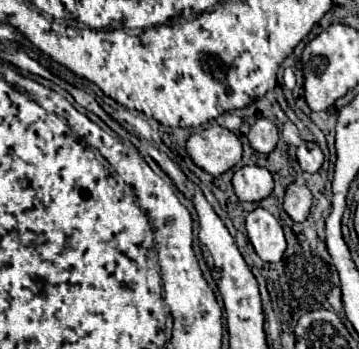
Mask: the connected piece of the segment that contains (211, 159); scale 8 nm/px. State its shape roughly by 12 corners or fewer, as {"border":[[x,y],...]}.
{"border":[[220,125],[194,133],[186,151],[214,177],[242,159],[240,139]]}

